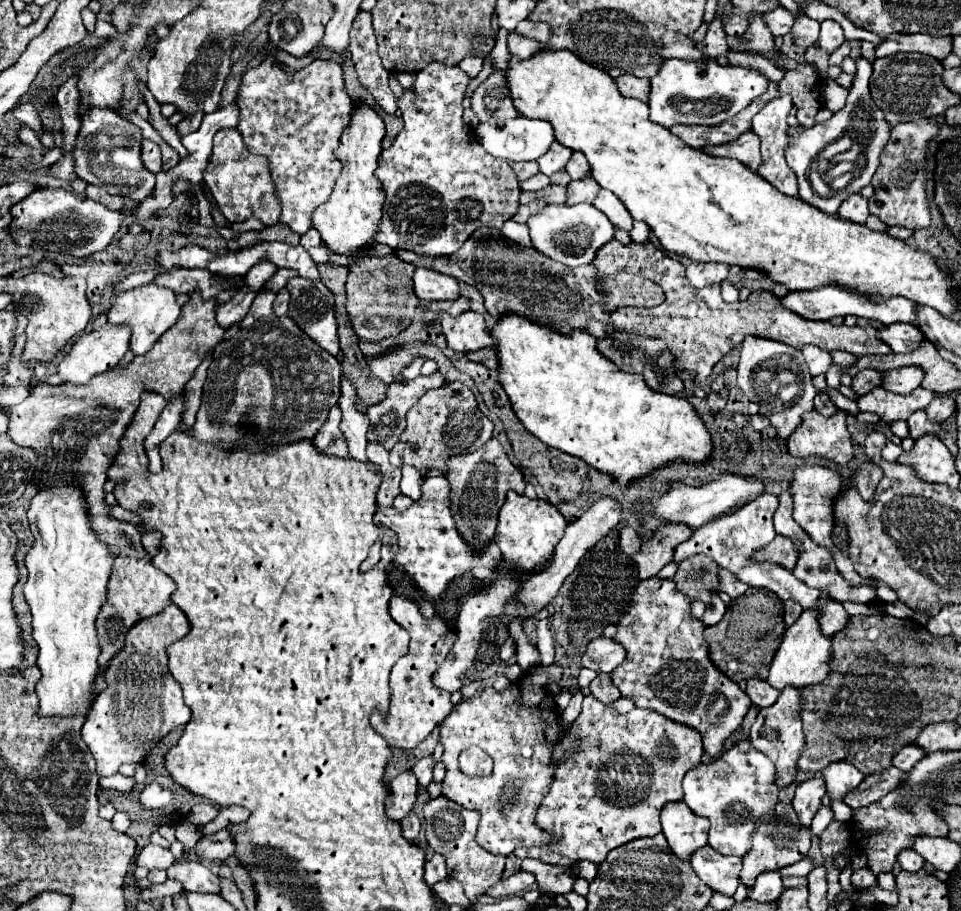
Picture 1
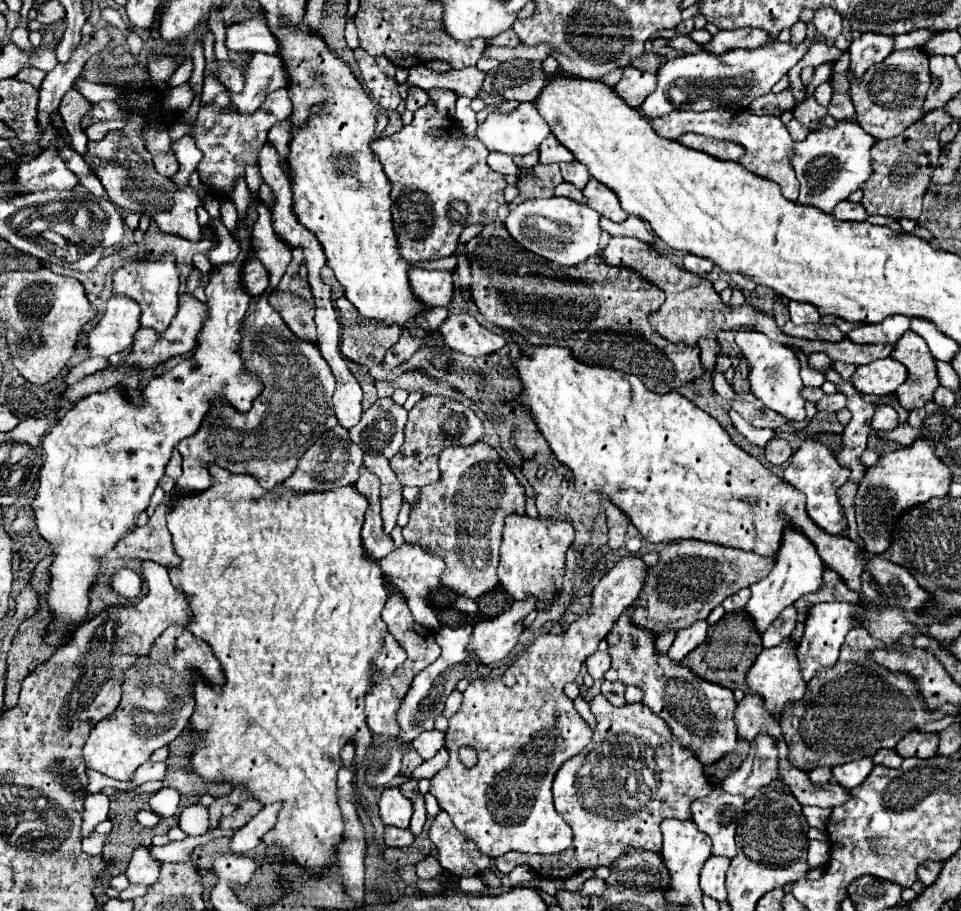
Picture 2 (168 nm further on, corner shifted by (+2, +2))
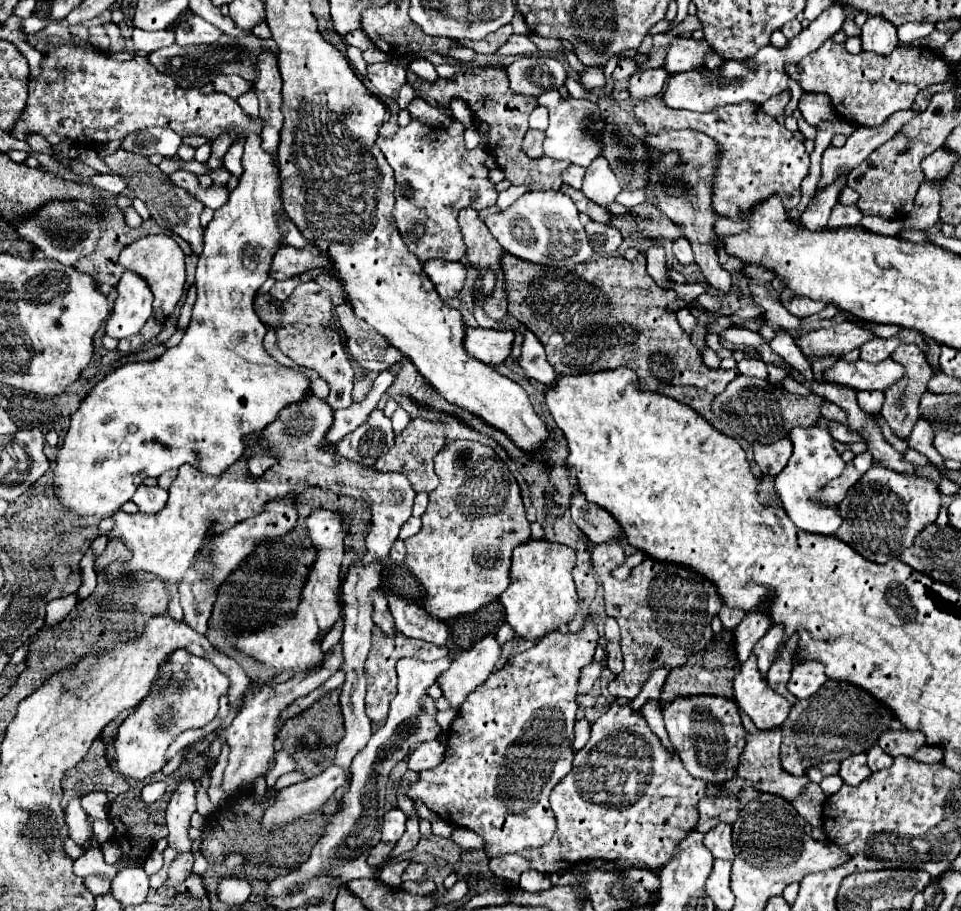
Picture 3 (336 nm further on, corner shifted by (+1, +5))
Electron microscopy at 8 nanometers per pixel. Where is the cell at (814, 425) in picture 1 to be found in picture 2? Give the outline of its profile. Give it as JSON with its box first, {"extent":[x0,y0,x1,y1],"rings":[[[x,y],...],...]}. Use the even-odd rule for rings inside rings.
{"extent":[764,438,792,466],"rings":[[[772,438],[772,440],[766,444],[764,454],[766,454],[766,460],[768,460],[770,464],[782,466],[792,455],[792,448],[786,440],[782,440],[782,438]]]}

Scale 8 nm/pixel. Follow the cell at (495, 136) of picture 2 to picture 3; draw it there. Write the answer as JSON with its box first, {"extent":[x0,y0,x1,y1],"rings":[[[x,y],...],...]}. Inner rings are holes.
{"extent":[529,105,549,131],"rings":[[[539,105],[539,107],[531,113],[531,117],[529,117],[529,129],[541,129],[541,131],[545,131],[547,121],[549,121],[549,111],[547,111],[547,107],[541,107],[541,105]]]}

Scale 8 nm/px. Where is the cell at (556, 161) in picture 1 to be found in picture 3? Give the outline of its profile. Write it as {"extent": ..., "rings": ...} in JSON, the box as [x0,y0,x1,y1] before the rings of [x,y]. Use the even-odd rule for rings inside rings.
{"extent":[537,91,603,167],"rings":[[[547,91],[537,97],[539,105],[545,105],[549,109],[549,127],[545,131],[543,149],[545,155],[559,161],[569,161],[581,167],[589,167],[589,163],[601,153],[599,145],[599,131],[603,127],[601,113],[597,103],[587,99],[573,99],[573,101],[561,101],[559,91]],[[587,129],[593,131],[593,137],[587,135]]]}

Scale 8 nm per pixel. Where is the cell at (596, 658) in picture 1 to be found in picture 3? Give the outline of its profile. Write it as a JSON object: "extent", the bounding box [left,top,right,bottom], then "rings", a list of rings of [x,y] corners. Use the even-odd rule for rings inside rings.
{"extent":[579,661,605,693],"rings":[[[591,661],[589,665],[585,665],[579,679],[579,693],[587,693],[593,687],[593,683],[599,679],[603,669],[605,669],[605,661]]]}

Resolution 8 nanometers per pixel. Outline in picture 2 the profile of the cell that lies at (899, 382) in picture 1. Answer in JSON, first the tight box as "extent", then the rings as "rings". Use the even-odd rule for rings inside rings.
{"extent":[852,360,908,396],"rings":[[[876,360],[866,366],[858,366],[856,372],[852,374],[852,386],[862,392],[862,394],[876,394],[876,396],[886,396],[896,392],[900,384],[908,378],[906,368],[892,360]]]}

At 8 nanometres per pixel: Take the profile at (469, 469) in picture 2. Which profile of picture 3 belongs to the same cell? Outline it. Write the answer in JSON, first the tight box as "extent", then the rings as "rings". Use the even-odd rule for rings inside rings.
{"extent":[405,441,531,619],"rings":[[[453,441],[437,453],[435,473],[439,477],[439,485],[429,493],[429,507],[421,517],[423,525],[417,535],[405,539],[405,565],[427,591],[423,609],[433,617],[453,619],[477,611],[507,589],[511,551],[517,543],[531,539],[531,531],[519,483],[491,447],[477,441]]]}

